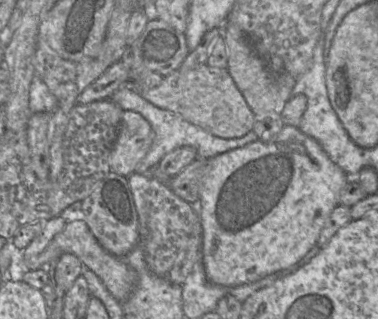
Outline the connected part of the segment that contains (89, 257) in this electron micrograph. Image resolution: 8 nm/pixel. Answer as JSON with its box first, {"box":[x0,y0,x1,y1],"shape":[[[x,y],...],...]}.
{"box":[26,217,135,303],"shape":[[[82,217],[68,222],[40,254],[26,260],[26,267],[28,270],[46,268],[49,264],[54,264],[65,253],[77,256],[85,267],[92,270],[100,278],[117,301],[123,303],[129,298],[135,287],[135,272],[124,259],[118,258],[103,249]]]}

